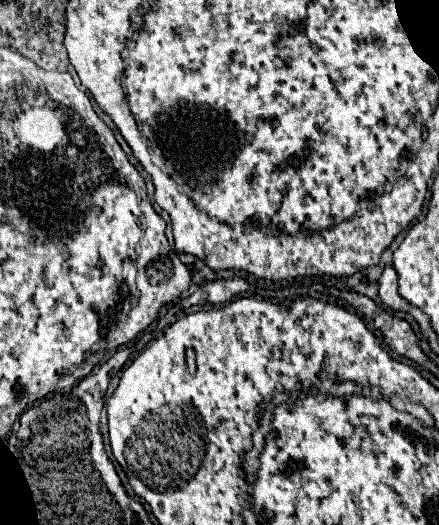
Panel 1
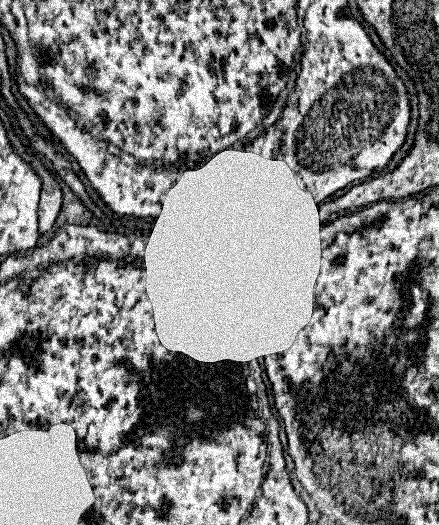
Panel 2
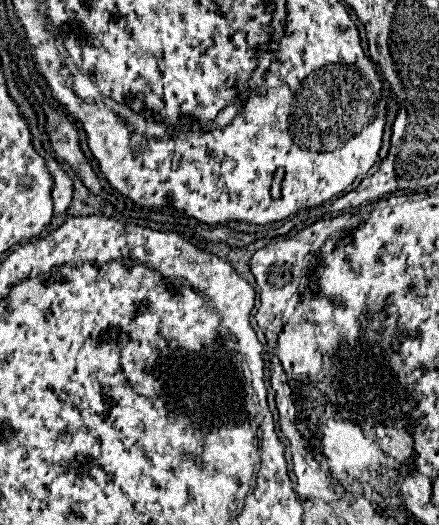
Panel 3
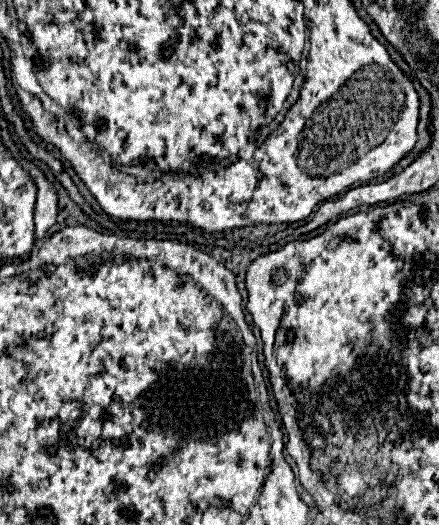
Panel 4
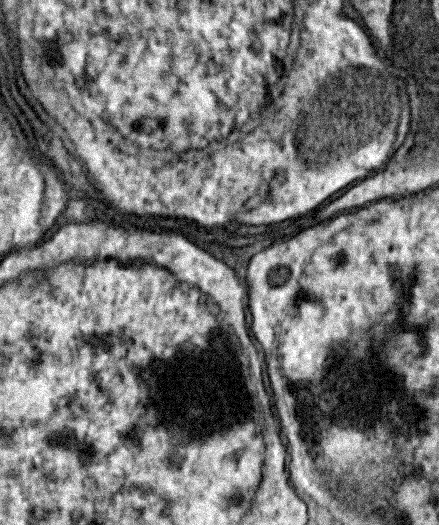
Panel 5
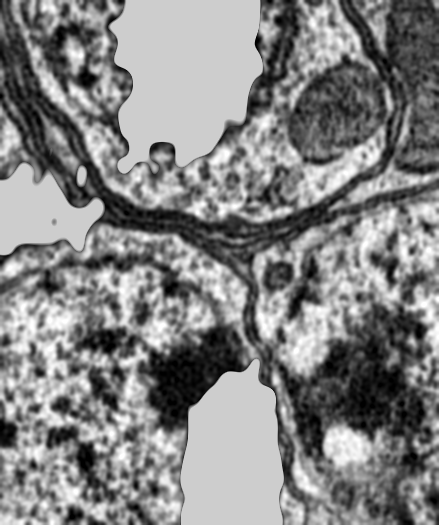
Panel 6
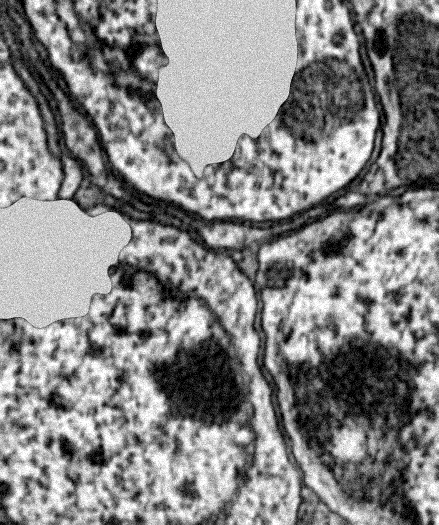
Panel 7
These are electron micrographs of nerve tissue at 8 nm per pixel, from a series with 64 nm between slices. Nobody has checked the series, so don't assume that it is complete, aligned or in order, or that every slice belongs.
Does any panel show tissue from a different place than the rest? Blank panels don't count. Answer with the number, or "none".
none

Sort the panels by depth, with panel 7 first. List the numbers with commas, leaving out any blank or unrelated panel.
7, 1, 3, 6, 5, 2, 4

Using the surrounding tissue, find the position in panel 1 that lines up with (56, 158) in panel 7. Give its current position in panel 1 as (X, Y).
(407, 311)

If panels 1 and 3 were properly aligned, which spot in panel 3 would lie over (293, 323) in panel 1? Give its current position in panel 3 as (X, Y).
(169, 182)

